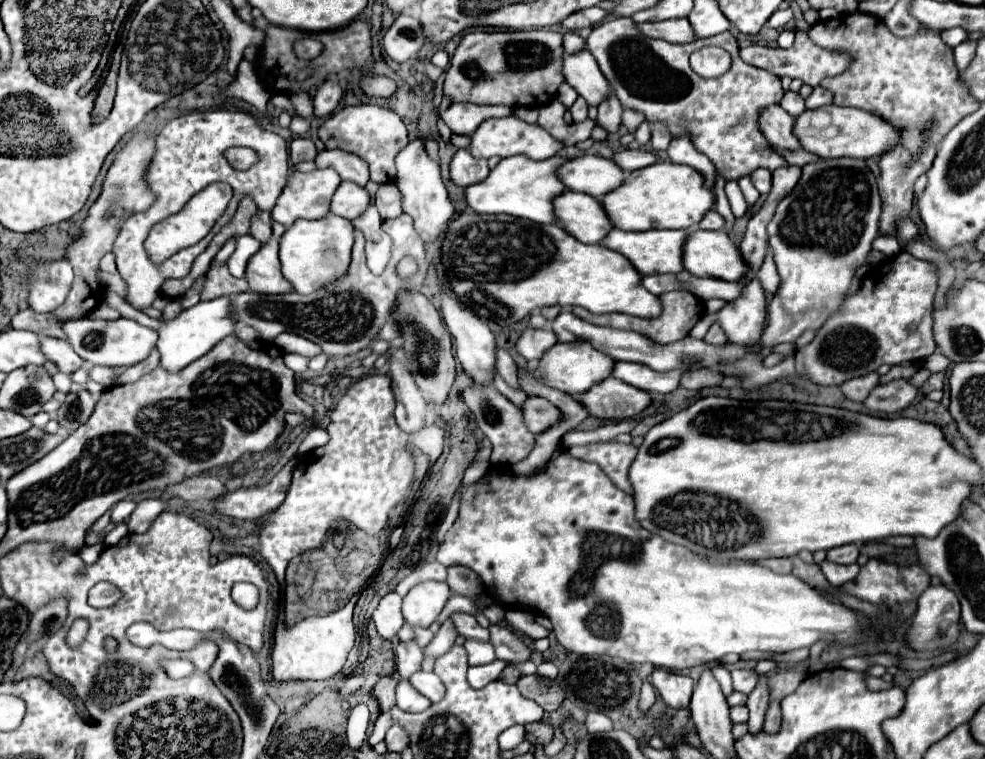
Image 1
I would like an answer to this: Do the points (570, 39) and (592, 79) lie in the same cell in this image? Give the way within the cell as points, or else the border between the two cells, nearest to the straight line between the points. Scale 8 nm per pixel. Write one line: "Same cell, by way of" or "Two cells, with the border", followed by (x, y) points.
Two cells, with the border (565, 53), (575, 54), (581, 52), (583, 49), (586, 49)

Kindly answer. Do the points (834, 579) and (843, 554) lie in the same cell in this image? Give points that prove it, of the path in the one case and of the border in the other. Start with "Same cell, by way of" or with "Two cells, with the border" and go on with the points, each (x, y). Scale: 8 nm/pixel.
Two cells, with the border (827, 559), (830, 560), (830, 562), (835, 562), (841, 565), (850, 565), (854, 562), (857, 562)

